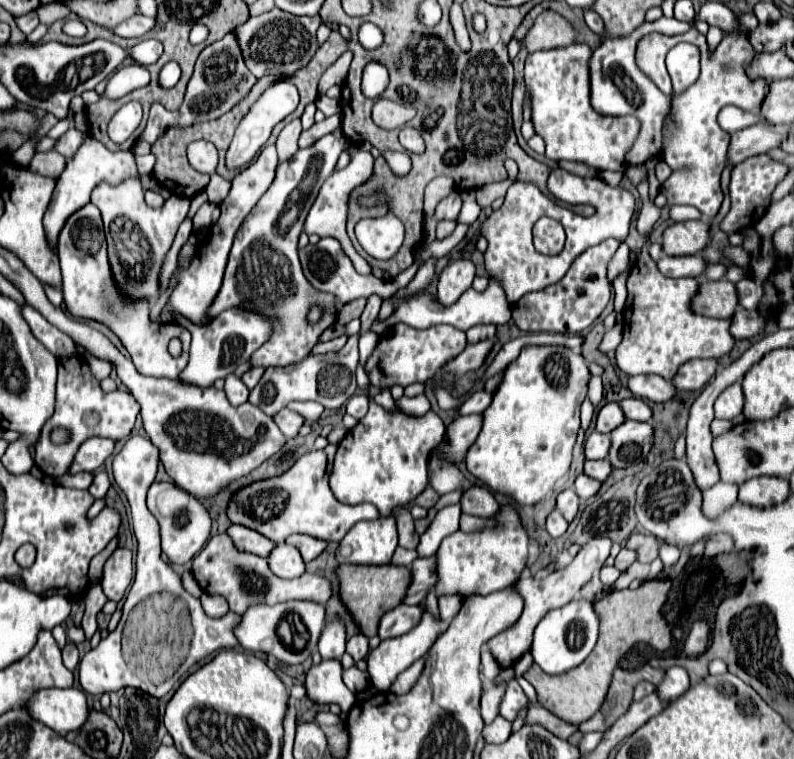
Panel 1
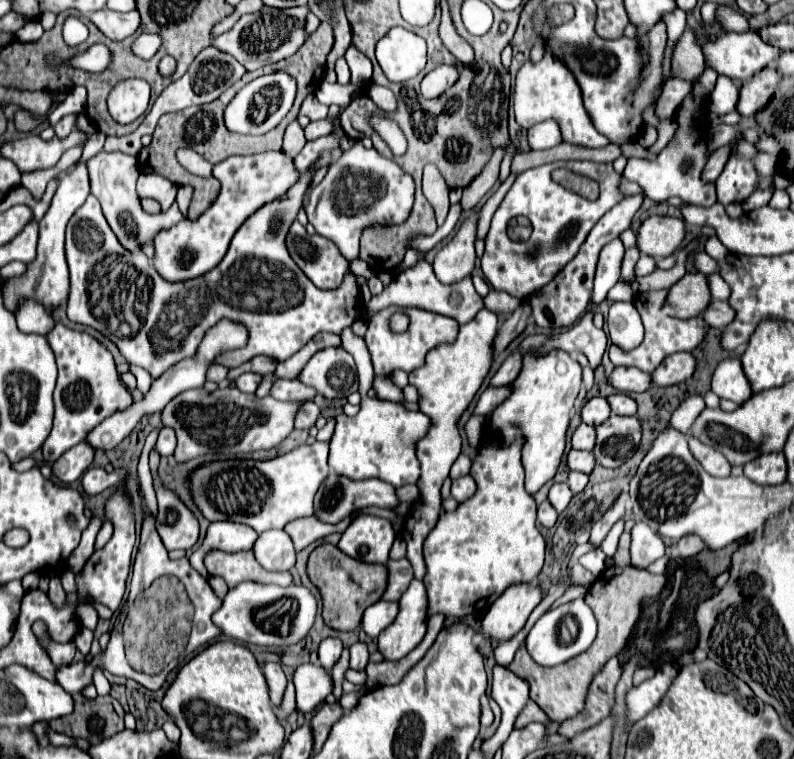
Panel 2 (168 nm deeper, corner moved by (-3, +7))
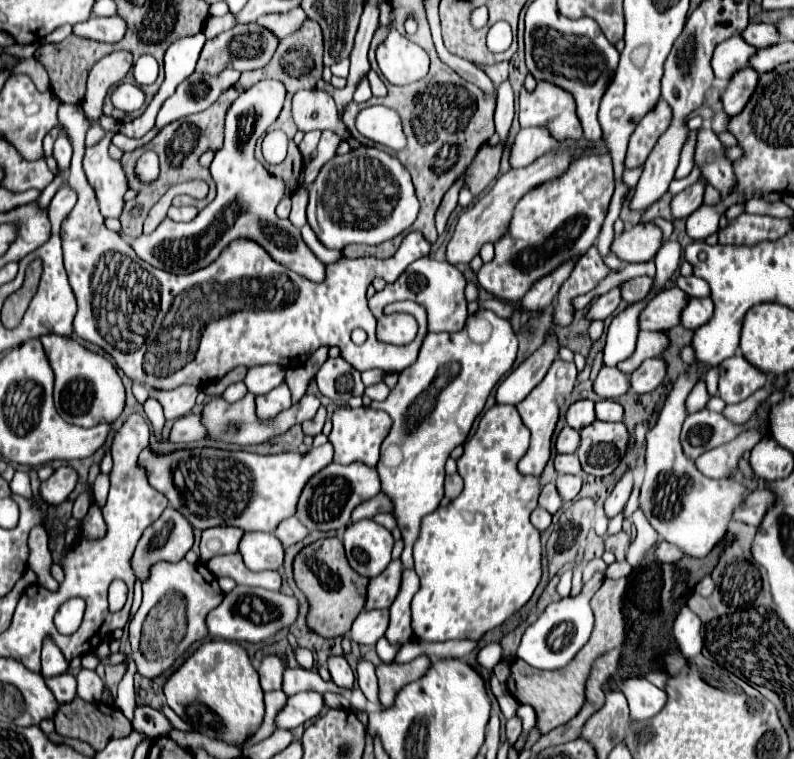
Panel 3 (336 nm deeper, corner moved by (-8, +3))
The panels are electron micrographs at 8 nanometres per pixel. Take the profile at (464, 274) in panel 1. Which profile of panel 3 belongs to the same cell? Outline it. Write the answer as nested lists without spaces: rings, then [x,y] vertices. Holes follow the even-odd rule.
[[[565,152],[565,154],[549,154],[549,156],[543,156],[541,160],[535,160],[531,166],[525,166],[525,168],[517,168],[517,170],[509,170],[507,174],[503,174],[495,186],[491,188],[489,194],[485,194],[473,208],[469,208],[467,212],[461,214],[459,222],[457,222],[457,228],[447,244],[447,262],[457,266],[457,264],[469,264],[481,250],[481,246],[485,242],[495,242],[505,230],[507,230],[507,224],[511,220],[511,214],[513,214],[513,208],[517,204],[517,200],[521,196],[525,196],[525,192],[529,192],[529,188],[541,184],[541,182],[547,182],[555,176],[559,176],[561,172],[565,172],[565,168],[571,164],[573,158],[579,158],[583,152]]]

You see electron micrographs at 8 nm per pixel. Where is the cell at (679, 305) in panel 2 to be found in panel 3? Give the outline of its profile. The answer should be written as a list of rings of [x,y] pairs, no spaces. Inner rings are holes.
[[[667,288],[657,294],[641,312],[641,330],[671,330],[681,324],[681,312],[689,302],[689,294],[681,288]]]

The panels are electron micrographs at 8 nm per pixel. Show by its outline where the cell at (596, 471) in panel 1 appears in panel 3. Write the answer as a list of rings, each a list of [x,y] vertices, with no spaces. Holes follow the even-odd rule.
[[[557,454],[555,456],[555,470],[559,474],[581,474],[581,462],[575,454]]]

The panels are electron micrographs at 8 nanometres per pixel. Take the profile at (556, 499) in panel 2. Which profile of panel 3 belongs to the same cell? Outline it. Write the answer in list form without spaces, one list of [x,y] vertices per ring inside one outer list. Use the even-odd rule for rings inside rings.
[[[547,484],[547,486],[543,486],[541,496],[539,496],[539,506],[545,508],[547,512],[551,512],[551,514],[555,514],[555,512],[563,506],[563,498],[561,498],[561,494],[557,492],[555,484]]]

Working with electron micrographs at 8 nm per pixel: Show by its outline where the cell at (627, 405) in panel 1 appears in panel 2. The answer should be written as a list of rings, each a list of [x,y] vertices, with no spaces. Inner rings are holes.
[[[612,394],[606,400],[612,408],[612,414],[618,414],[618,416],[634,416],[636,414],[636,402],[626,394]]]

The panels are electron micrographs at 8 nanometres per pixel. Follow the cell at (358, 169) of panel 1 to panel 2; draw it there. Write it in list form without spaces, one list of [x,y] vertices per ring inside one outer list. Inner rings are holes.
[[[356,142],[350,150],[342,152],[342,156],[328,166],[324,180],[310,194],[310,200],[306,204],[306,214],[308,214],[308,222],[316,228],[316,232],[332,240],[336,248],[340,248],[340,254],[350,260],[358,256],[358,240],[366,228],[394,226],[394,224],[404,222],[410,216],[412,204],[414,204],[412,176],[408,176],[400,166],[396,166],[394,160],[388,160],[380,156],[374,148],[364,148],[360,142]]]

